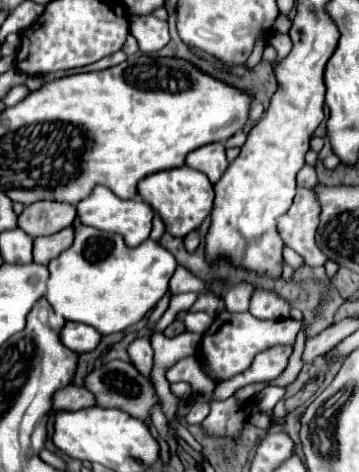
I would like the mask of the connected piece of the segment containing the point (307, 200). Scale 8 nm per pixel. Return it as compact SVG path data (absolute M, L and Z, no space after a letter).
M299 188L297 196L277 222L283 242L301 254L307 266L325 266L327 256L315 244L315 230L319 224L319 202L315 202L315 192Z

